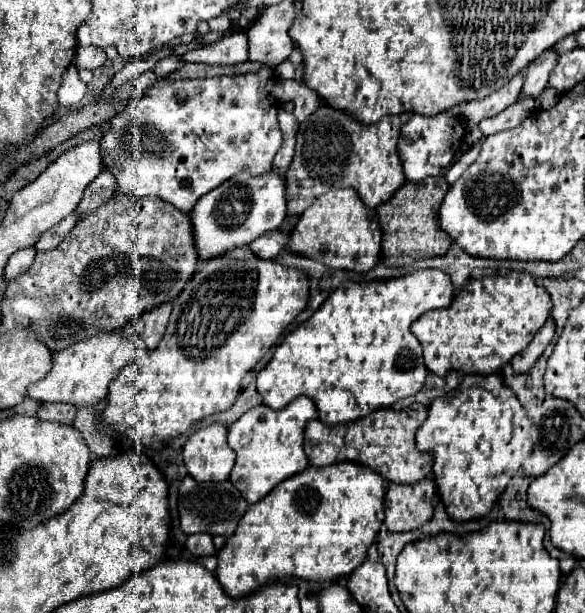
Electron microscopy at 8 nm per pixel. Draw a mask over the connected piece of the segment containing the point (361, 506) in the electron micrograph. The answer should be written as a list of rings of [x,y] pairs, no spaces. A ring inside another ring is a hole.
[[[334,463],[330,467],[306,467],[298,475],[282,481],[270,495],[250,505],[242,523],[218,551],[216,577],[226,595],[246,597],[270,579],[296,575],[308,581],[336,581],[350,575],[366,559],[368,547],[384,521],[384,479],[360,463]]]

